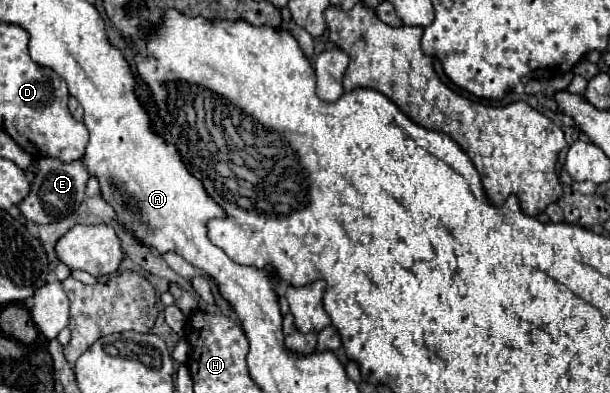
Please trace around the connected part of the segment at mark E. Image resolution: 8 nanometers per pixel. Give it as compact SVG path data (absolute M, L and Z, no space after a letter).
M38 158L38 162L40 162L40 174L36 174L36 178L32 180L32 190L28 198L18 204L18 208L26 220L32 220L36 224L52 224L70 216L76 210L76 202L78 206L84 202L86 198L84 186L88 180L88 170L80 160L64 164L56 158Z

